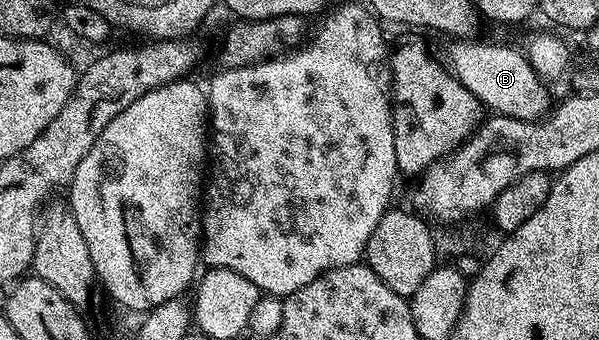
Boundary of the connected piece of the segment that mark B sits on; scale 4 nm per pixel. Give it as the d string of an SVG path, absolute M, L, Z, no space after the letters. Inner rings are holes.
M458 38L447 43L443 61L452 75L494 114L522 121L540 120L551 105L548 84L533 71L526 54L520 48L479 40Z

